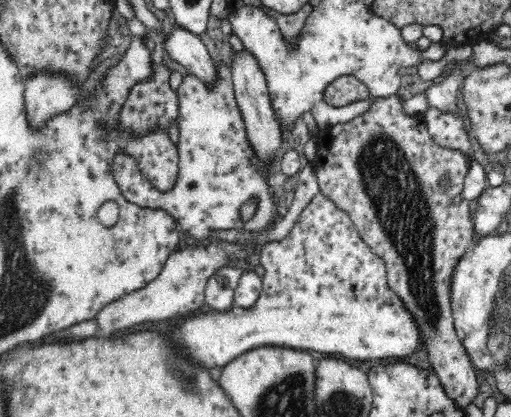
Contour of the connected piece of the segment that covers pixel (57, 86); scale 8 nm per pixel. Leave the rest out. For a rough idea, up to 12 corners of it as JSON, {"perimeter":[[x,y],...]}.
{"perimeter":[[60,74],[24,81],[28,126],[43,130],[82,94]]}

